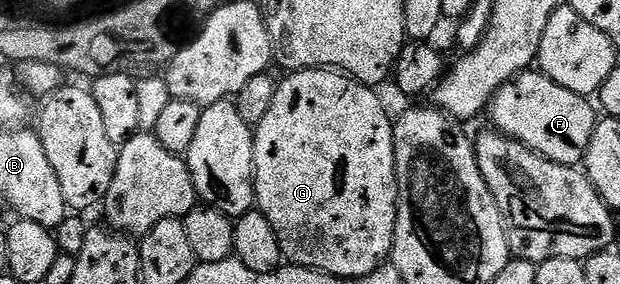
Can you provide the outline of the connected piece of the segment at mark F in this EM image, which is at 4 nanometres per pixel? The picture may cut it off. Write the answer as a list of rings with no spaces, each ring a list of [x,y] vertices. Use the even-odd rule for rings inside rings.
[[[542,71],[520,73],[514,81],[505,83],[491,100],[490,113],[495,124],[492,126],[498,132],[520,141],[525,148],[549,161],[572,167],[586,158],[589,139],[593,139],[597,124],[596,106],[588,98],[553,83]]]

